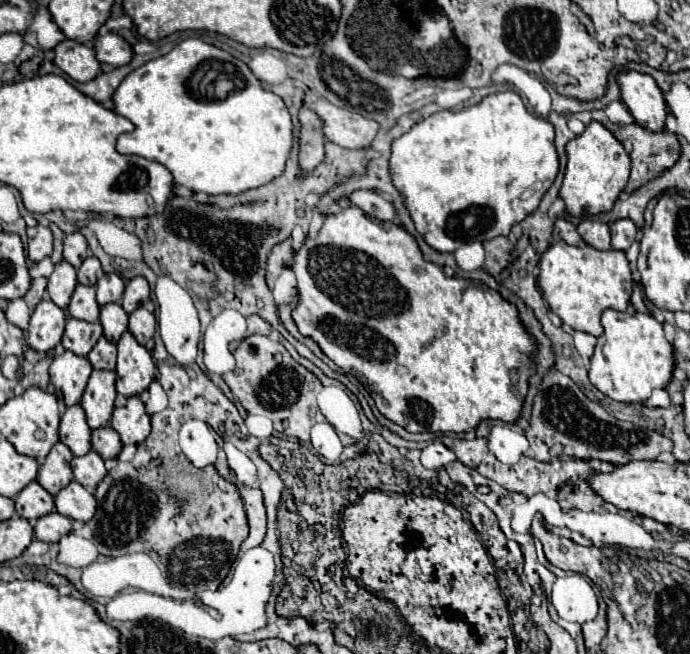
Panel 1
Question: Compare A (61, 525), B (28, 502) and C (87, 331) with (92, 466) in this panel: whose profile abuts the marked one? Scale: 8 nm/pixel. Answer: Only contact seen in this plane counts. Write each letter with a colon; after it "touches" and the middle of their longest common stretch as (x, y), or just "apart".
A: apart
B: apart
C: apart

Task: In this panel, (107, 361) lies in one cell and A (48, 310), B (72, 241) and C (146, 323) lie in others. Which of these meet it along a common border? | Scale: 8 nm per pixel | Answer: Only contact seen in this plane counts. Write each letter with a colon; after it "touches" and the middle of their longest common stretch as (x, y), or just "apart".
A: apart
B: apart
C: apart

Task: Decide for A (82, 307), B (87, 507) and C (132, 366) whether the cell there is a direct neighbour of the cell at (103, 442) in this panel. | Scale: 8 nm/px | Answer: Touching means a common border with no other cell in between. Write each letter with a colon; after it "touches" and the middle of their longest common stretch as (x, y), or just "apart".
A: apart
B: apart
C: apart

